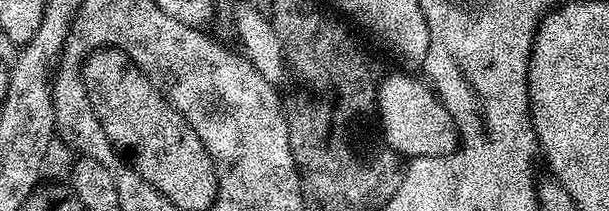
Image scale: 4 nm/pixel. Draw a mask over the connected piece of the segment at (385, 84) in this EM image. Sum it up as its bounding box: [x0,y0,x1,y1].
[377,70,459,158]

